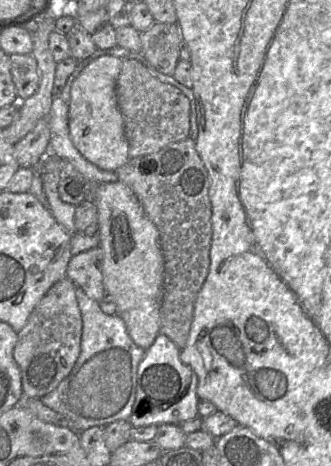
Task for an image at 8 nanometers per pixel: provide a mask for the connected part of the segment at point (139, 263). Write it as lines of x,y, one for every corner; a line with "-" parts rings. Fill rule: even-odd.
122,181
94,184
91,198
98,211
99,246
103,250
102,274
106,295
116,303
116,315
125,322
132,340
147,350
160,333
160,308
164,288
164,256
156,225
146,215
132,189

